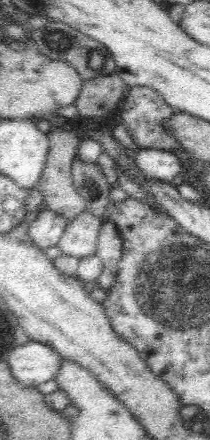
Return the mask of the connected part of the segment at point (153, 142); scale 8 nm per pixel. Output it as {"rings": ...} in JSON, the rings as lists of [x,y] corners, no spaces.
{"rings":[[[149,86],[130,87],[128,96],[124,98],[124,110],[120,116],[125,130],[140,149],[166,150],[182,155],[180,143],[174,141],[174,138],[166,133],[165,128],[165,122],[173,116],[173,110],[156,89]]]}

